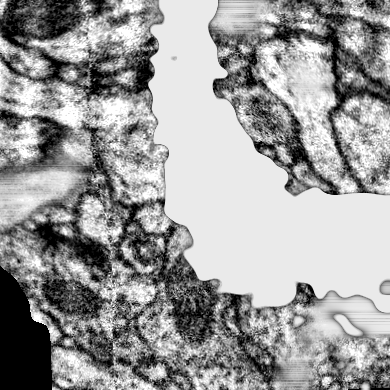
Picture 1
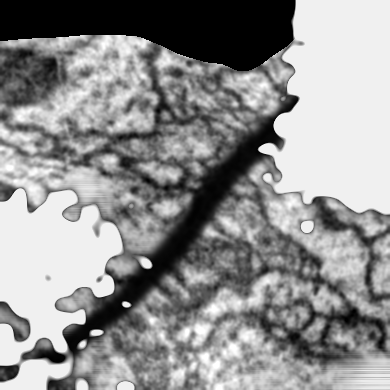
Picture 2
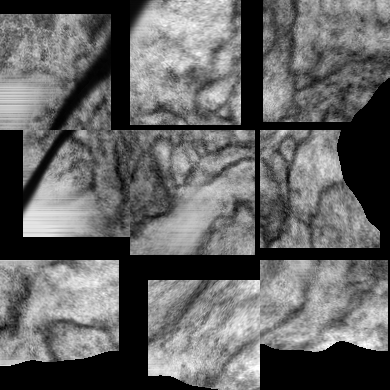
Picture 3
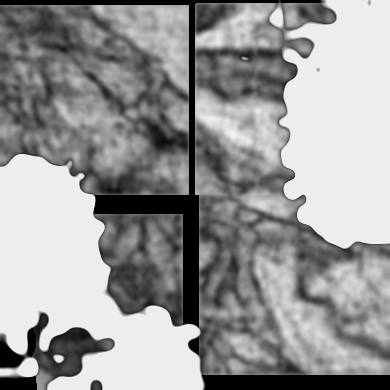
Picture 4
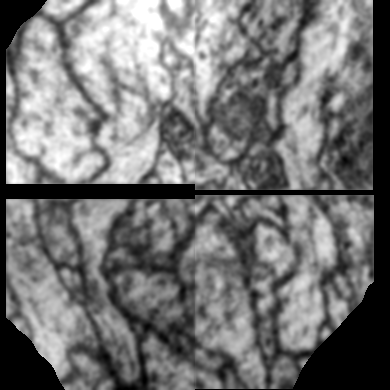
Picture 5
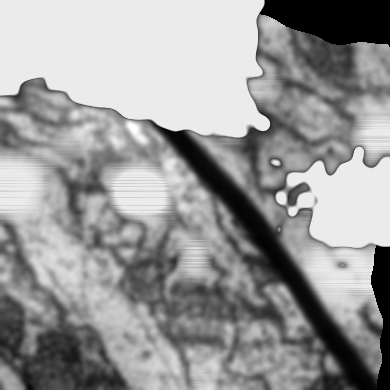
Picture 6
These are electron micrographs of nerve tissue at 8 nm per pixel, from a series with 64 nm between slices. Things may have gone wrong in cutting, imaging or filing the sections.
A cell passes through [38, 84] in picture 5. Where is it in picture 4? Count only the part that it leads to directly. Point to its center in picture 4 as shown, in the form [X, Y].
[374, 300]

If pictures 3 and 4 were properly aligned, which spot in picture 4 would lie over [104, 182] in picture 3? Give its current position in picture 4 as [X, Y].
[81, 65]

